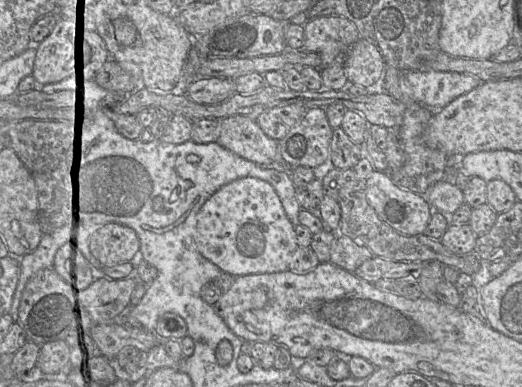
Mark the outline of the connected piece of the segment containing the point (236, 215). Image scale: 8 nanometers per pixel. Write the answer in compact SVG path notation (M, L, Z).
M254 177L236 179L218 189L196 217L194 242L201 255L234 277L288 270L298 247L294 225L266 181Z

